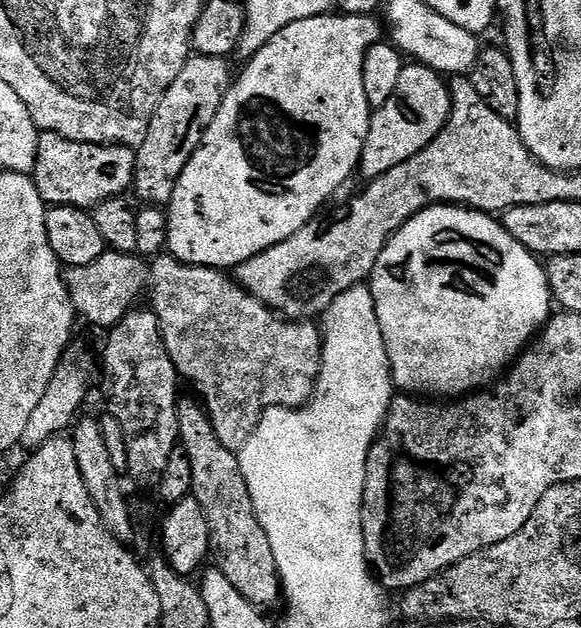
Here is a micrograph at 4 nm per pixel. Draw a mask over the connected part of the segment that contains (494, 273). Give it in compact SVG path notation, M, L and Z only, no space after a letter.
M433 203L431 208L423 208L418 215L410 218L410 222L402 225L385 242L382 254L378 254L370 287L378 314L378 326L382 330L386 354L392 367L392 383L401 393L419 394L424 398L459 398L491 385L528 347L554 312L552 287L548 285L545 265L530 250L526 250L526 246L519 244L495 215L454 204Z

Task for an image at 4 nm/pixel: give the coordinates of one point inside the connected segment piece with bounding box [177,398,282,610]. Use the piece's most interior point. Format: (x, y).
(247, 558)

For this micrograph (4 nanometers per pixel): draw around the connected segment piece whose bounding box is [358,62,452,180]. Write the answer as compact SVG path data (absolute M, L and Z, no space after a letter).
M405 63L402 75L398 78L398 87L394 89L394 94L390 94L390 102L372 113L370 130L366 134L360 159L359 175L373 180L386 174L386 170L394 170L394 166L402 166L402 162L414 158L414 154L434 142L442 126L446 126L451 109L452 96L448 92L445 77L425 64Z

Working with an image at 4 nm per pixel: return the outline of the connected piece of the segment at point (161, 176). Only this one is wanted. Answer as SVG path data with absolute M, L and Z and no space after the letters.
M189 55L186 66L182 66L178 78L170 82L166 94L150 118L148 133L144 141L135 149L136 169L132 179L132 188L144 206L167 206L174 198L174 186L186 170L186 162L198 150L210 122L218 114L229 88L234 83L234 68L222 56Z

